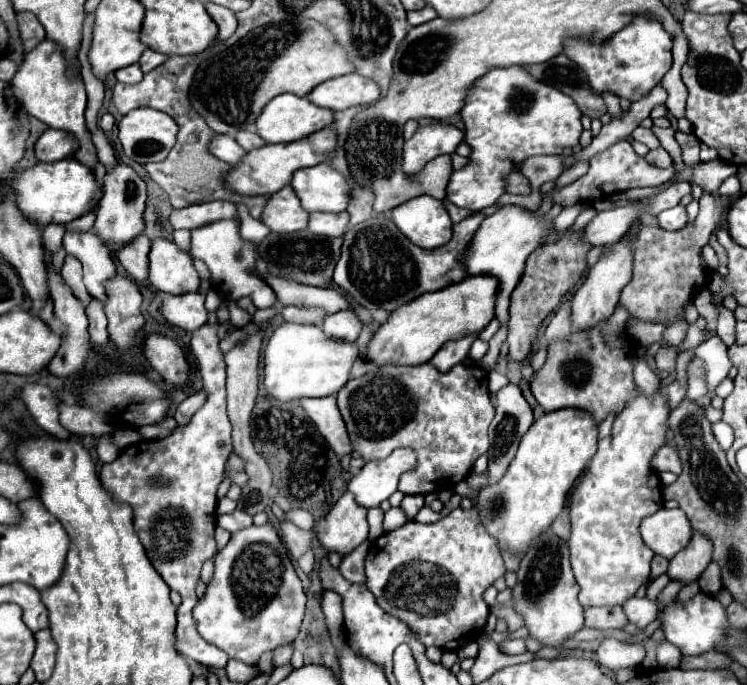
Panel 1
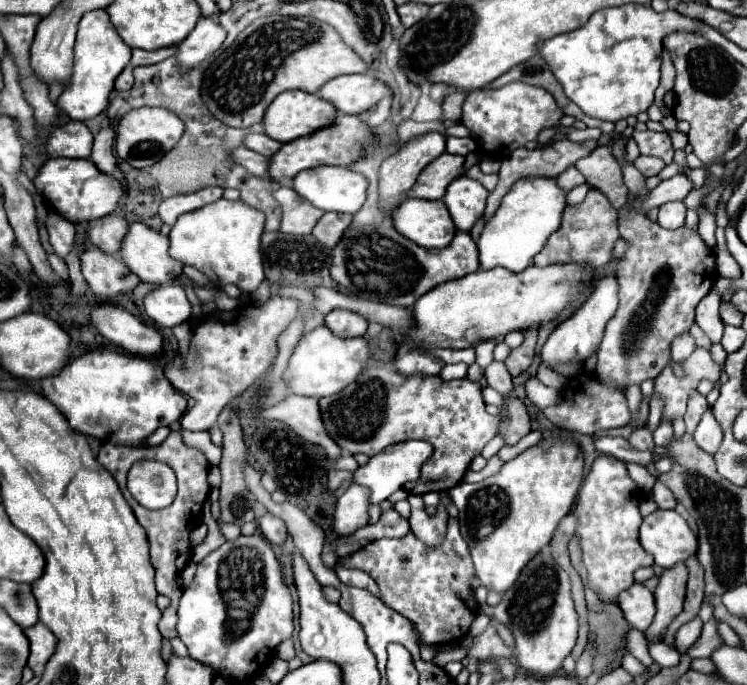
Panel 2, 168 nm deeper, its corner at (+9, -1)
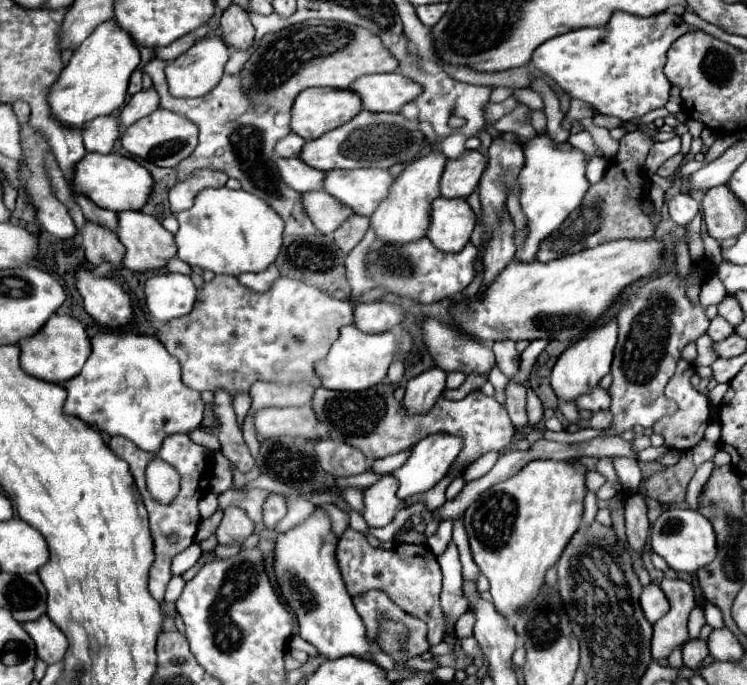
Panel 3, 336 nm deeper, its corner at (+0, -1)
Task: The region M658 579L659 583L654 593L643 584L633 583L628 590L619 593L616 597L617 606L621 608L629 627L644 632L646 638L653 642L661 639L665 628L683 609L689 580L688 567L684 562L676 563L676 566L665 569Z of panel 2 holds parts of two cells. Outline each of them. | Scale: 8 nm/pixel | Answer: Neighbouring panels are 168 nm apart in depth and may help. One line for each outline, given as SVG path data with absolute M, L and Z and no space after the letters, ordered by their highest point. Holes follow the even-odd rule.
M684 562L676 563L676 566L665 569L658 579L654 592L655 618L645 632L646 638L653 642L661 639L665 628L683 609L689 580L688 567Z
M633 583L628 590L619 593L616 603L630 628L646 632L655 618L654 593L643 584Z

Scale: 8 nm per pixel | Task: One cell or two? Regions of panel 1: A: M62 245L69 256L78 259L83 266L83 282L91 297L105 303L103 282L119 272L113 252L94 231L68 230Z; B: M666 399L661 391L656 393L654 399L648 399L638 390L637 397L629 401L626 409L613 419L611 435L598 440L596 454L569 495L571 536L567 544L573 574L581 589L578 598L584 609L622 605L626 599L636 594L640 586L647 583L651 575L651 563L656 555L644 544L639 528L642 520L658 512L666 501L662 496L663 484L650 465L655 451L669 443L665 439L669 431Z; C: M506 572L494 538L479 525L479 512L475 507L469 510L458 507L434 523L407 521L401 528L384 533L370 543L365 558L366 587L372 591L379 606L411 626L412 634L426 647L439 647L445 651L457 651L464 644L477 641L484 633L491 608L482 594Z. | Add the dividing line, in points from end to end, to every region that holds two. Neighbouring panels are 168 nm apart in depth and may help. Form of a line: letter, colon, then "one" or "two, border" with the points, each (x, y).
A: one
B: one
C: one

